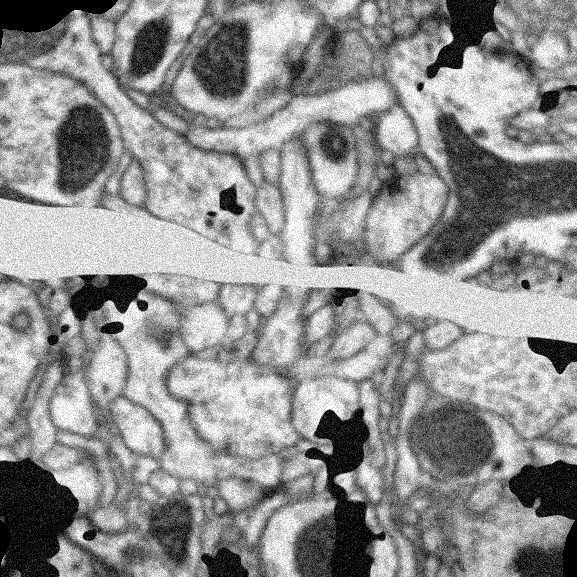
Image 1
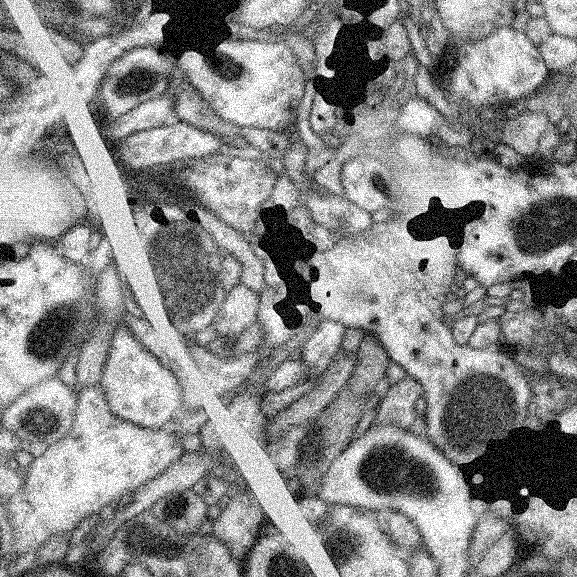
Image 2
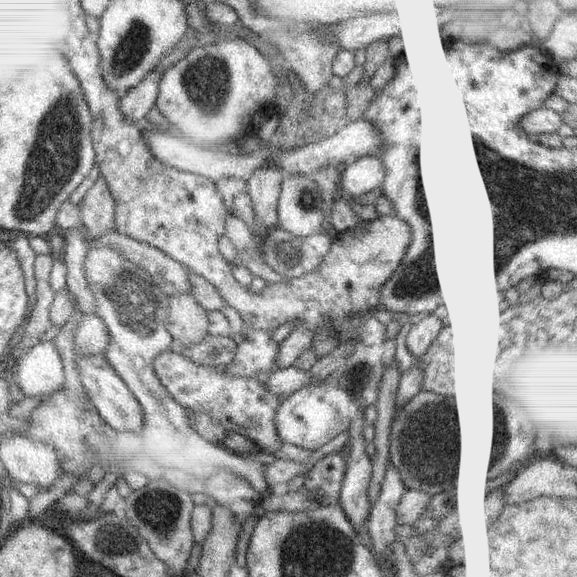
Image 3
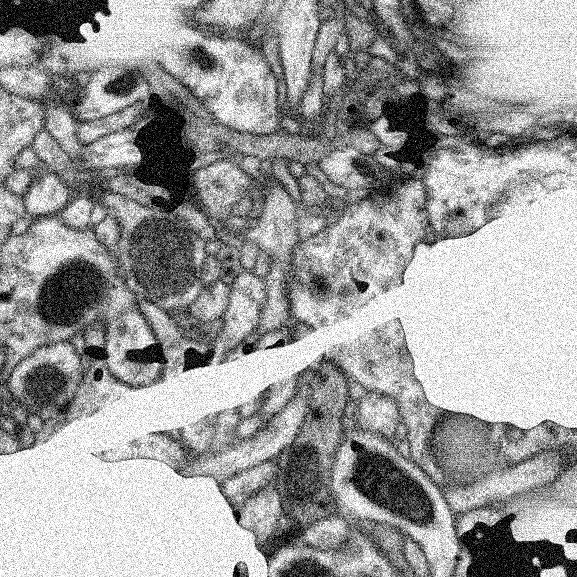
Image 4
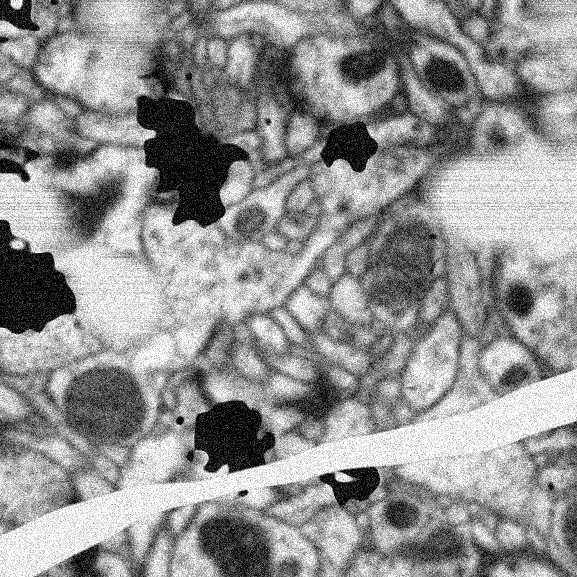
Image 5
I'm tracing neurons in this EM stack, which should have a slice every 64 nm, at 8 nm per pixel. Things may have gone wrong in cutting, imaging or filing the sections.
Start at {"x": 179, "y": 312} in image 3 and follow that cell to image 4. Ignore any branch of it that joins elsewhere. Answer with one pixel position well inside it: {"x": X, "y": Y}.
{"x": 210, "y": 304}

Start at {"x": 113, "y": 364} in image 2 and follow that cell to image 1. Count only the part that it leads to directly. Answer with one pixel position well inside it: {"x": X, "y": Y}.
{"x": 138, "y": 430}

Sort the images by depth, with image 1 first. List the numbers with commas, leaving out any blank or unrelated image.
1, 3, 5, 2, 4

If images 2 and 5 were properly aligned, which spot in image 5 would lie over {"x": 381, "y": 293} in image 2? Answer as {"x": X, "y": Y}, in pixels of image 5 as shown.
{"x": 214, "y": 293}

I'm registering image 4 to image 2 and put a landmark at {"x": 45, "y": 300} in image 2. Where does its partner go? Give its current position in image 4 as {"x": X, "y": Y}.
{"x": 48, "y": 269}

